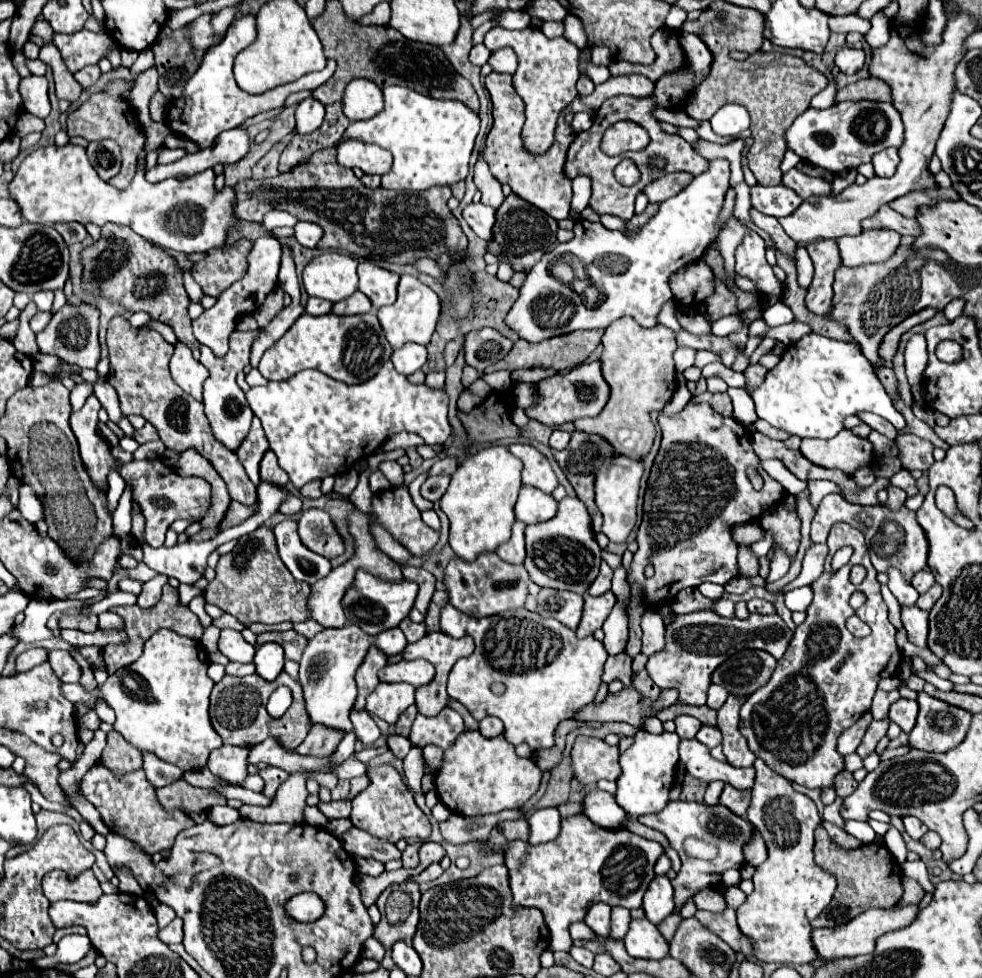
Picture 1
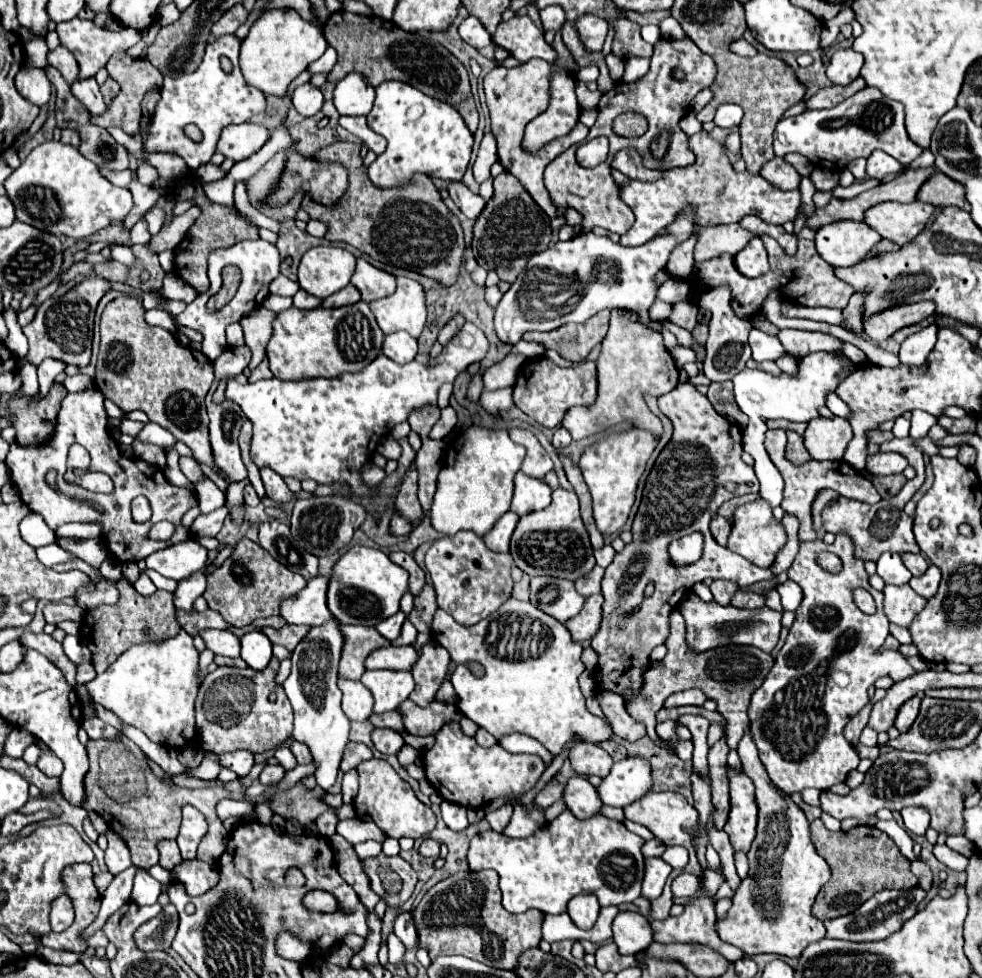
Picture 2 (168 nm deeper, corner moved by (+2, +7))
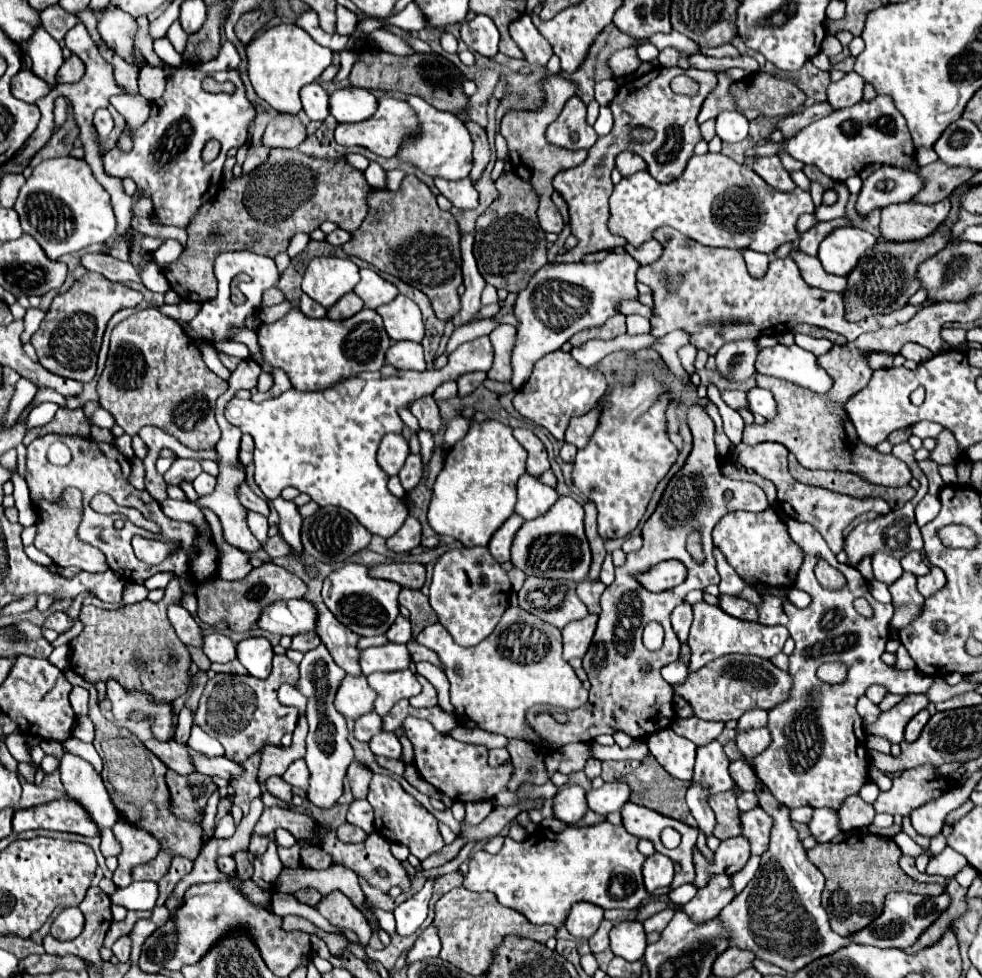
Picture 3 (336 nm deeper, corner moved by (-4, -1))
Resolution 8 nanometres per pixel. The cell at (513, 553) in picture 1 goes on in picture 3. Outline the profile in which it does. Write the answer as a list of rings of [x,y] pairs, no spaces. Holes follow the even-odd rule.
[[[511,514],[507,518],[507,522],[503,522],[503,526],[493,534],[493,538],[489,540],[489,552],[497,562],[507,562],[509,560],[509,550],[511,550],[511,542],[515,532],[521,528],[523,518],[519,514]]]

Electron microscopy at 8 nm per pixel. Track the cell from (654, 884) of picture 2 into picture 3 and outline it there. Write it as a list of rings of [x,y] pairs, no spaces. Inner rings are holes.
[[[653,854],[645,860],[643,864],[643,878],[645,878],[645,888],[653,892],[655,888],[669,886],[673,882],[673,862],[663,856],[663,854]]]

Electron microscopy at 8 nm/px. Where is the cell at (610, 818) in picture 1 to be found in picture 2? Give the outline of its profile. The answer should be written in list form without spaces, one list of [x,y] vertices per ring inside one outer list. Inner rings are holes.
[[[573,776],[567,782],[563,800],[565,800],[567,808],[573,810],[573,814],[581,820],[595,816],[595,814],[601,814],[603,802],[597,794],[597,788],[585,776]]]

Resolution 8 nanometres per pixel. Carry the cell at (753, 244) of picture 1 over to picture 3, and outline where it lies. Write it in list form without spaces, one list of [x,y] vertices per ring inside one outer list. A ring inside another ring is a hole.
[[[745,250],[743,252],[743,258],[747,262],[747,270],[749,270],[751,276],[761,278],[767,272],[767,266],[769,266],[769,256],[767,254],[753,252],[753,250]]]

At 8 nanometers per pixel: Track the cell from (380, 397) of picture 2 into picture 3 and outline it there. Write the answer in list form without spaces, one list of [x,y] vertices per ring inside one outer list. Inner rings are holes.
[[[487,336],[477,338],[473,342],[461,344],[453,354],[449,354],[449,364],[441,370],[423,370],[423,372],[405,372],[397,370],[389,364],[385,364],[381,370],[375,372],[363,372],[351,378],[345,378],[343,382],[337,382],[335,386],[329,386],[325,390],[313,390],[313,392],[299,392],[295,388],[283,392],[279,398],[265,400],[261,404],[255,404],[253,400],[241,400],[233,398],[225,410],[225,418],[237,426],[241,432],[247,432],[255,440],[255,482],[265,494],[265,498],[271,502],[281,496],[281,490],[287,486],[297,488],[303,494],[309,494],[313,502],[323,506],[339,506],[349,510],[371,534],[377,534],[381,538],[391,538],[405,522],[407,508],[399,498],[395,498],[387,490],[389,476],[381,470],[377,464],[377,448],[385,434],[389,432],[401,432],[403,422],[397,414],[399,408],[409,408],[409,404],[425,394],[433,394],[439,384],[445,380],[455,380],[461,374],[483,370],[487,372],[493,364],[493,348]]]

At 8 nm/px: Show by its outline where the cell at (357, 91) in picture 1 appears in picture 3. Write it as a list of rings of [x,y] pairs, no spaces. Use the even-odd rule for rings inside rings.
[[[343,88],[329,96],[329,112],[337,122],[363,122],[377,110],[377,98],[365,88]]]

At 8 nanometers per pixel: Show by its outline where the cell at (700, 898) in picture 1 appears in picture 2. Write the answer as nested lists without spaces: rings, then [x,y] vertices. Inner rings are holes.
[[[683,872],[673,880],[671,890],[673,890],[673,896],[685,898],[685,896],[693,896],[699,890],[699,886],[701,886],[701,880],[697,876]]]

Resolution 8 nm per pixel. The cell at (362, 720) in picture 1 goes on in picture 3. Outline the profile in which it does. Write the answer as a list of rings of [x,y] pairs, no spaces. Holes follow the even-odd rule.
[[[347,674],[335,694],[335,708],[345,718],[353,718],[353,720],[361,714],[371,712],[373,702],[375,702],[375,690],[371,690],[363,674],[361,676]]]

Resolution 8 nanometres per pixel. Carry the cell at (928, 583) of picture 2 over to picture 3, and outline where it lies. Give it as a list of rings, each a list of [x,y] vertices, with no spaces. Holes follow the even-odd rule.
[[[931,566],[929,574],[917,578],[917,590],[919,590],[925,598],[933,596],[933,594],[935,594],[937,590],[941,590],[943,586],[945,586],[945,574],[943,574],[937,566]]]

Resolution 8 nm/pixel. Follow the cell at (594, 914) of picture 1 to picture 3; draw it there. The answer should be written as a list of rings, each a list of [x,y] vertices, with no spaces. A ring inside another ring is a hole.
[[[577,902],[565,920],[565,928],[577,938],[591,938],[599,928],[601,920],[603,908],[589,902]]]

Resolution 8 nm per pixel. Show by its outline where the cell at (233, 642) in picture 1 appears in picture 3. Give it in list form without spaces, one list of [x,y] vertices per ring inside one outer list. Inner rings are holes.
[[[217,632],[203,638],[203,654],[211,662],[223,662],[223,664],[237,658],[235,644],[231,642],[231,638],[225,634],[217,634]]]

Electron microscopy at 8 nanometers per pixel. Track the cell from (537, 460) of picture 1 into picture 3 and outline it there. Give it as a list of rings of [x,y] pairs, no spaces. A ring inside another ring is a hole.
[[[515,428],[513,436],[517,438],[517,442],[527,450],[529,458],[527,458],[527,472],[535,478],[539,478],[545,470],[549,470],[549,460],[547,460],[547,450],[543,446],[543,442],[527,428]]]

